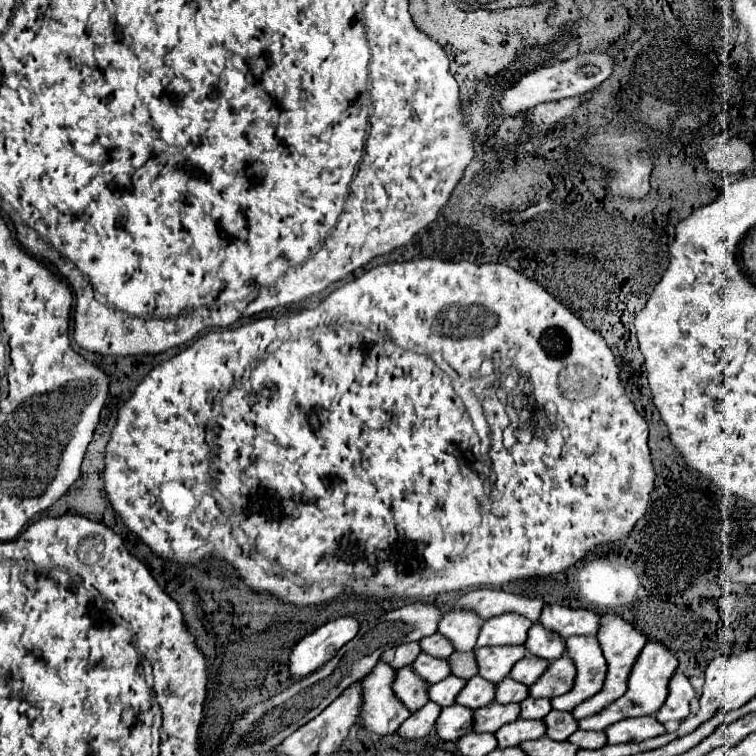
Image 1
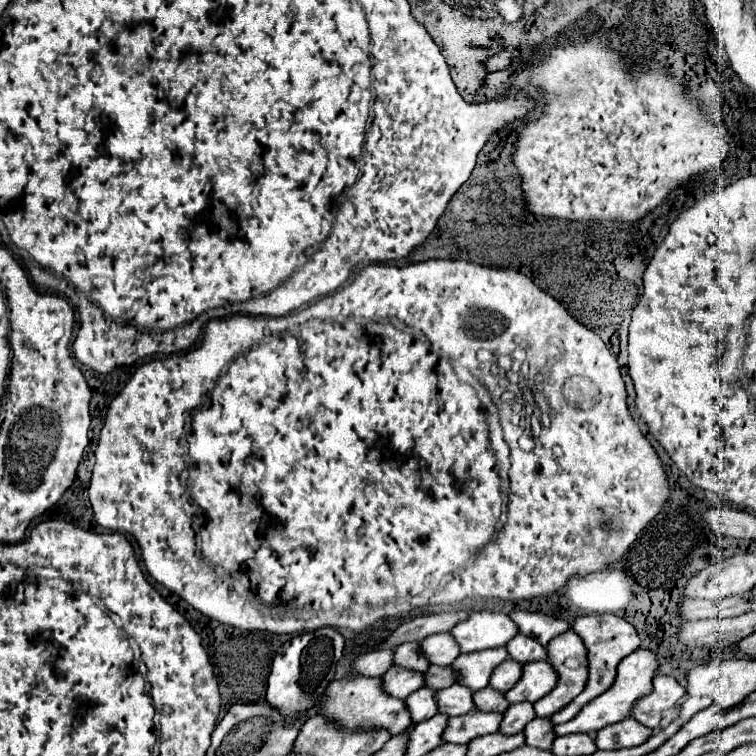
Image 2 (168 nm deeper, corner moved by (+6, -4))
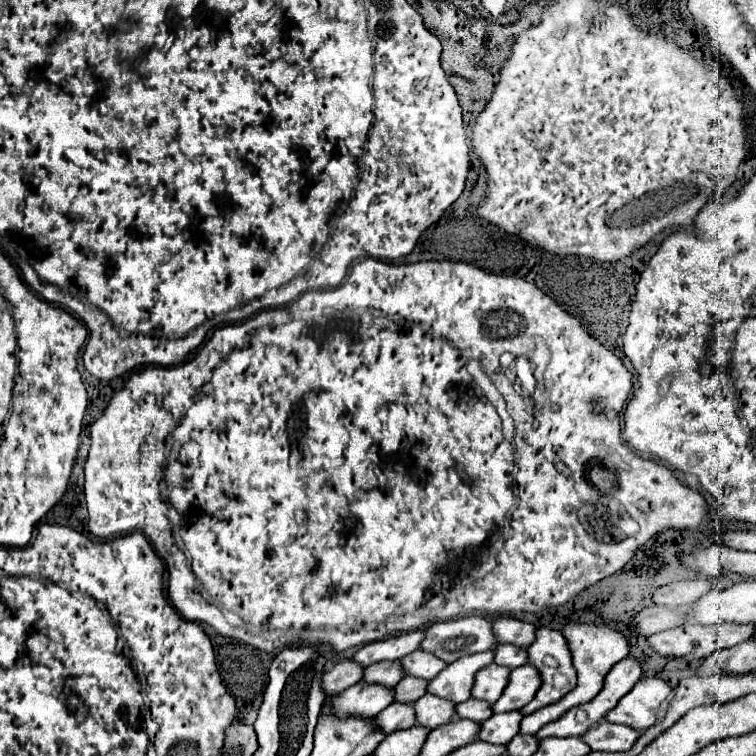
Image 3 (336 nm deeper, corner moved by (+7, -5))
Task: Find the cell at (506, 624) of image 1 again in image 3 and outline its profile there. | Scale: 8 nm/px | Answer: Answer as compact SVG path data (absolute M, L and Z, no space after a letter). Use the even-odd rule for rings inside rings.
M478 615L432 623L426 629L426 639L422 643L422 649L434 653L446 663L494 647L496 635L492 631L492 621Z

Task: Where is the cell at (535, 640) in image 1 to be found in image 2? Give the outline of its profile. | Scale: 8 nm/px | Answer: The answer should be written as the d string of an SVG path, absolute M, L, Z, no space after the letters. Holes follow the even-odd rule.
M517 634L513 640L509 640L509 644L505 646L509 656L521 664L527 662L535 662L535 660L547 660L547 652L545 646L537 644L533 638L529 636L521 636Z

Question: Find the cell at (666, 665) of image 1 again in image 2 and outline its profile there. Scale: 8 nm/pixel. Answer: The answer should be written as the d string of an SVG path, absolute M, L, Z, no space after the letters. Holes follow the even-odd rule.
M635 650L629 656L625 656L619 666L617 666L617 678L611 684L609 690L605 690L601 696L597 696L595 700L591 700L587 706L583 706L583 710L569 722L555 726L555 736L567 736L567 734L575 734L575 732L585 732L585 734L595 734L597 730L621 722L623 718L627 718L631 714L631 708L635 704L635 700L639 700L641 696L651 692L651 680L655 676L657 670L657 658L653 652L649 650Z

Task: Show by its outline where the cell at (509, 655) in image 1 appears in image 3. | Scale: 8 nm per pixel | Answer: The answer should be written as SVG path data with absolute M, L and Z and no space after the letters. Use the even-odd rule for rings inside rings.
M484 651L484 653L460 657L454 663L446 665L446 669L440 671L438 677L430 681L428 693L434 693L438 697L446 697L454 703L462 703L462 701L470 699L476 671L484 669L492 661L494 661L494 651Z

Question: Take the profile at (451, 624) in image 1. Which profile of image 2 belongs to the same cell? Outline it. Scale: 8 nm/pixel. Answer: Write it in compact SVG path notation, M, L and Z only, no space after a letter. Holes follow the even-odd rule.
M449 632L433 634L421 640L421 654L435 666L451 666L451 662L459 656L459 648Z

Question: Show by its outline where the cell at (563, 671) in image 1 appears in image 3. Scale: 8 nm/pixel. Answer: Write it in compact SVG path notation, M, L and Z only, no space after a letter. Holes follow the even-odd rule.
M528 663L524 667L516 667L510 673L510 681L508 681L502 697L496 701L496 705L492 705L492 709L496 713L522 709L524 705L528 705L534 699L534 695L540 687L542 687L542 677L534 665Z

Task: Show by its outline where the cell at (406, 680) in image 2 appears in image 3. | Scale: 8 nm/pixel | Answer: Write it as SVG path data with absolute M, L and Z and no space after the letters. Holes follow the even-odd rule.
M360 681L334 697L332 703L340 717L374 717L380 709L394 703L394 689L380 683Z

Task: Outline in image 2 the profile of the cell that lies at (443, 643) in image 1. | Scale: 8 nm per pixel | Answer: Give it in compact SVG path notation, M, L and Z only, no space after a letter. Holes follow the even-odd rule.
M409 642L409 644L401 644L401 648L395 648L393 666L401 666L405 670L415 670L415 672L425 672L429 668L429 662L421 656L419 644Z

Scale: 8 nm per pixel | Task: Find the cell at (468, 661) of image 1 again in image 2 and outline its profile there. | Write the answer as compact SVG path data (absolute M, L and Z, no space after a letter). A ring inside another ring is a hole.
M429 666L429 670L423 674L423 680L425 680L425 688L441 690L441 688L451 686L455 682L455 676L453 676L453 670L449 666L447 668Z

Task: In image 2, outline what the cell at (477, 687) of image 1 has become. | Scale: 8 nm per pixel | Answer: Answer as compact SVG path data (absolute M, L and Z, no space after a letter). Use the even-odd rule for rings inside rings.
M453 684L449 688L437 690L435 700L437 700L437 712L445 716L461 716L475 708L471 690L461 684Z

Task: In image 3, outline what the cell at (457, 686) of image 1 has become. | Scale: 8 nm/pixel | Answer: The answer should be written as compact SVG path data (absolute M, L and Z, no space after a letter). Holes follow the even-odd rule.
M394 701L382 713L378 713L374 719L376 719L376 725L382 731L392 733L392 731L398 731L398 729L414 727L416 725L416 711L414 711L412 703Z

